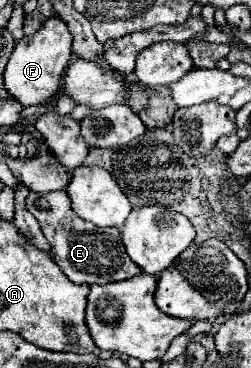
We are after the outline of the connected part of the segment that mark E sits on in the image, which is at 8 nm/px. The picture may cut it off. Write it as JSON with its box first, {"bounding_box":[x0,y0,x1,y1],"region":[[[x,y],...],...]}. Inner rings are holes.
{"bounding_box":[26,189,142,285],"region":[[[64,189],[50,193],[30,191],[30,195],[26,197],[26,209],[42,225],[42,231],[52,245],[54,261],[62,267],[62,271],[68,275],[70,281],[102,285],[110,281],[130,279],[142,273],[140,267],[136,267],[136,263],[128,257],[120,239],[120,231],[116,227],[96,227],[94,223],[76,217],[70,207],[70,197]]]}

